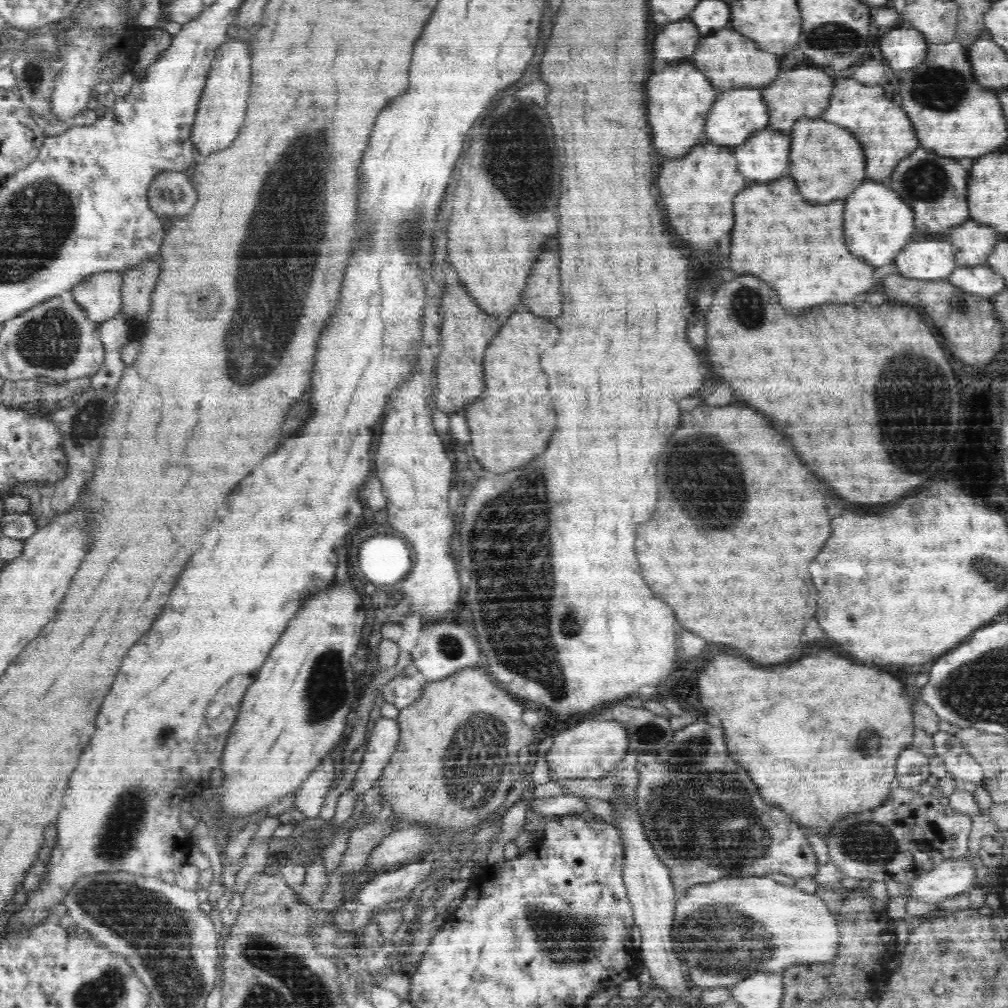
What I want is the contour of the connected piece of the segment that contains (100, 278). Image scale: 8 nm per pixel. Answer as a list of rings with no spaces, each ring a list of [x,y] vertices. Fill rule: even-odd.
[[[104,271],[96,274],[90,274],[81,284],[78,284],[72,288],[74,301],[84,309],[84,313],[88,316],[89,320],[92,320],[94,325],[98,326],[106,320],[112,320],[121,311],[122,299],[121,288],[123,282],[123,273],[116,271]]]

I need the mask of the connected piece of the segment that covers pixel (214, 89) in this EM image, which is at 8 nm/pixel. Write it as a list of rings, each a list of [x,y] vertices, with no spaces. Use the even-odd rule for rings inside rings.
[[[232,40],[217,47],[216,59],[211,64],[211,70],[202,93],[199,112],[195,116],[195,124],[192,129],[192,141],[198,147],[199,154],[208,155],[208,150],[220,150],[222,146],[228,147],[232,138],[236,138],[240,126],[244,124],[244,114],[246,114],[246,104],[248,104],[248,92],[250,92],[250,52],[248,46]]]

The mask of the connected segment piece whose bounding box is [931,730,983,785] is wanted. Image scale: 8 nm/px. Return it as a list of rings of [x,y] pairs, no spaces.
[[[936,731],[932,735],[935,754],[944,762],[946,772],[955,782],[979,785],[983,778],[983,768],[964,749],[956,735],[946,731]]]

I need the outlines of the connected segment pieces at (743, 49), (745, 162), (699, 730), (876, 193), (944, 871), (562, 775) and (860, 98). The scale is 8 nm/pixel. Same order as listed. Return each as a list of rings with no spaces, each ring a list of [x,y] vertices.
[[[724,28],[720,30],[720,34],[712,34],[708,38],[702,36],[697,46],[691,62],[708,78],[712,88],[718,90],[718,93],[726,93],[732,89],[756,88],[762,84],[770,84],[778,78],[778,58],[759,50],[750,38],[744,38],[738,30]]]
[[[768,128],[752,133],[744,144],[735,146],[738,170],[752,180],[768,182],[788,176],[788,136]]]
[[[706,721],[689,724],[677,730],[673,739],[657,753],[639,754],[636,768],[639,781],[635,809],[641,816],[649,844],[658,859],[668,867],[673,884],[681,892],[688,892],[696,885],[714,884],[720,878],[730,876],[762,877],[782,873],[798,879],[818,873],[818,858],[810,839],[780,809],[764,806],[756,784],[728,754],[721,726],[714,727]]]
[[[862,182],[848,198],[846,198],[846,214],[844,214],[844,234],[848,248],[854,256],[864,258],[872,266],[892,264],[896,254],[912,242],[917,233],[914,226],[915,210],[900,200],[890,188],[878,182]]]
[[[966,856],[941,862],[930,872],[914,878],[903,895],[891,897],[886,908],[888,915],[898,918],[904,914],[907,918],[908,900],[937,904],[944,898],[967,892],[976,886],[975,870],[976,866]]]
[[[602,718],[580,722],[558,736],[554,736],[553,744],[546,754],[550,778],[552,781],[568,781],[574,779],[606,778],[629,750],[628,731],[626,725],[618,721]]]
[[[842,78],[833,83],[832,100],[826,112],[822,114],[824,120],[836,122],[844,128],[848,128],[856,140],[864,146],[866,152],[866,178],[882,182],[884,178],[890,178],[894,168],[900,164],[902,158],[906,158],[916,146],[916,133],[912,130],[912,123],[908,122],[908,116],[900,106],[894,106],[882,90],[876,86],[866,86],[851,78]]]

